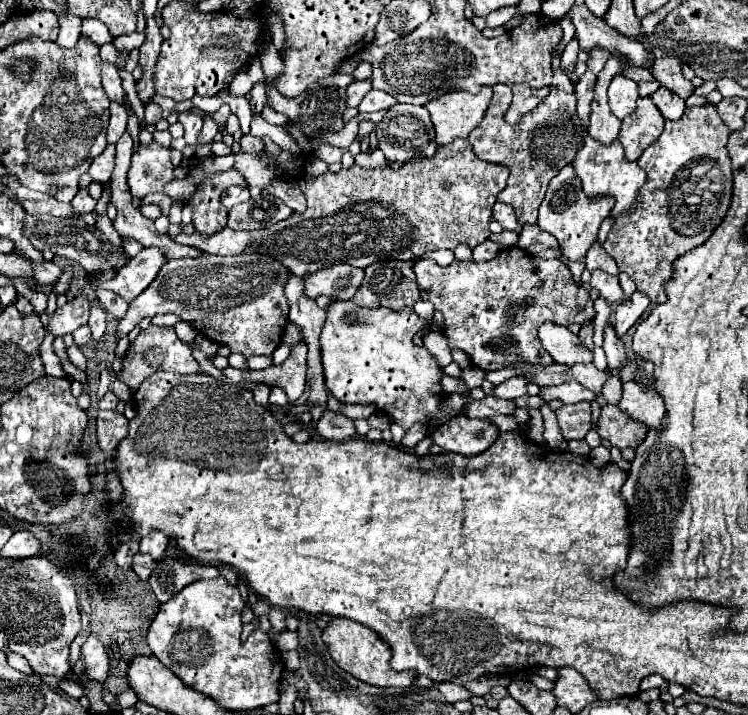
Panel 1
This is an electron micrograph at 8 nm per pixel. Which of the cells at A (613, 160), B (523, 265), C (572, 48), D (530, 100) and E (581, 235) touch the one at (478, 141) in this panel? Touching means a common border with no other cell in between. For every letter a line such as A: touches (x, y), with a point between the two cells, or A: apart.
A: touches (579, 149)
B: apart
C: touches (568, 75)
D: touches (525, 113)
E: touches (546, 190)

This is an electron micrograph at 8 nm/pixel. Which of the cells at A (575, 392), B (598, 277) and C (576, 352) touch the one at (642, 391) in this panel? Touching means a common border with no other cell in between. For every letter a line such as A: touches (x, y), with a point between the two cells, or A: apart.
A: apart
B: apart
C: apart

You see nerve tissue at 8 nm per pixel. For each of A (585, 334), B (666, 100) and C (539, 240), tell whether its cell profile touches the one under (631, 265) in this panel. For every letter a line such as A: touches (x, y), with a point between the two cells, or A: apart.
A: apart
B: touches (678, 118)
C: apart

